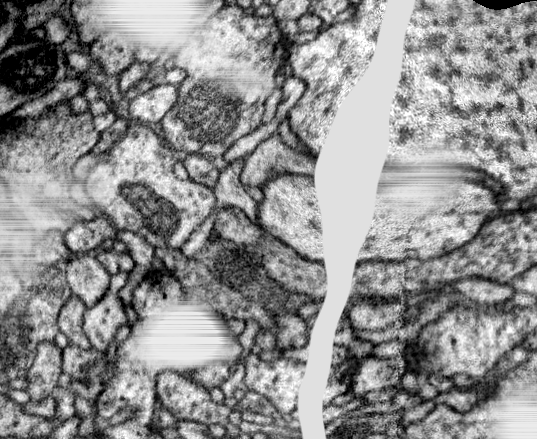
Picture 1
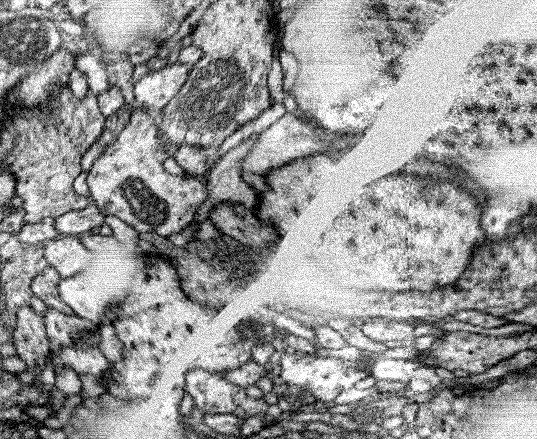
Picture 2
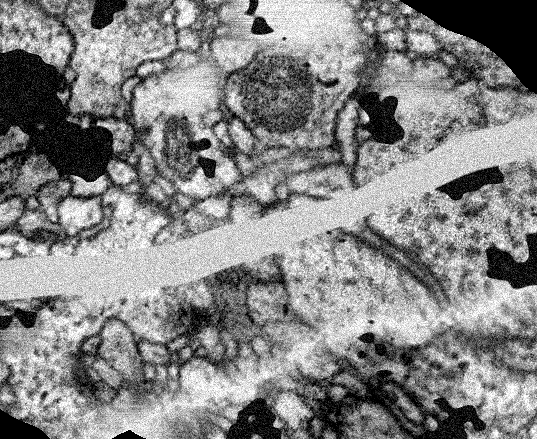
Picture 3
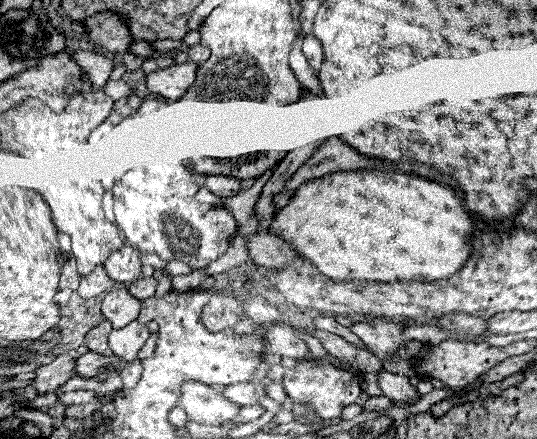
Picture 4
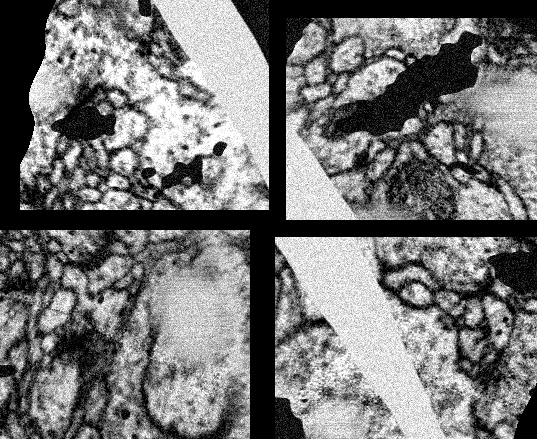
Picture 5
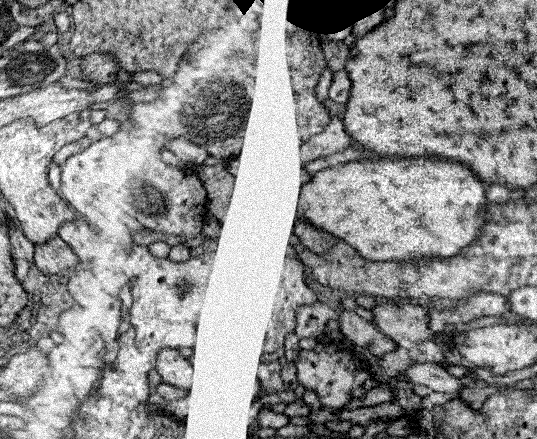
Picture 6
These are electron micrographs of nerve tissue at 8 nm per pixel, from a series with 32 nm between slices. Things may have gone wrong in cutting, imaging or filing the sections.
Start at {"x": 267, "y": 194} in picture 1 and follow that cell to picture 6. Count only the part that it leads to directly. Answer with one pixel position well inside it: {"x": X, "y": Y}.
{"x": 391, "y": 209}

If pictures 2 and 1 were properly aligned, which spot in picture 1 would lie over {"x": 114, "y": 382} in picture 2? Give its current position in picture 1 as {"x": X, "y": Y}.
{"x": 104, "y": 404}

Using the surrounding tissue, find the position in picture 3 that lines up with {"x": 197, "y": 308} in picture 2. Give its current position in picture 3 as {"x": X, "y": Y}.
{"x": 165, "y": 293}

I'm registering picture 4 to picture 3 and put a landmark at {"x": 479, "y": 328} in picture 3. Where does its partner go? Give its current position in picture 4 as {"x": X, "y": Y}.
{"x": 501, "y": 216}

